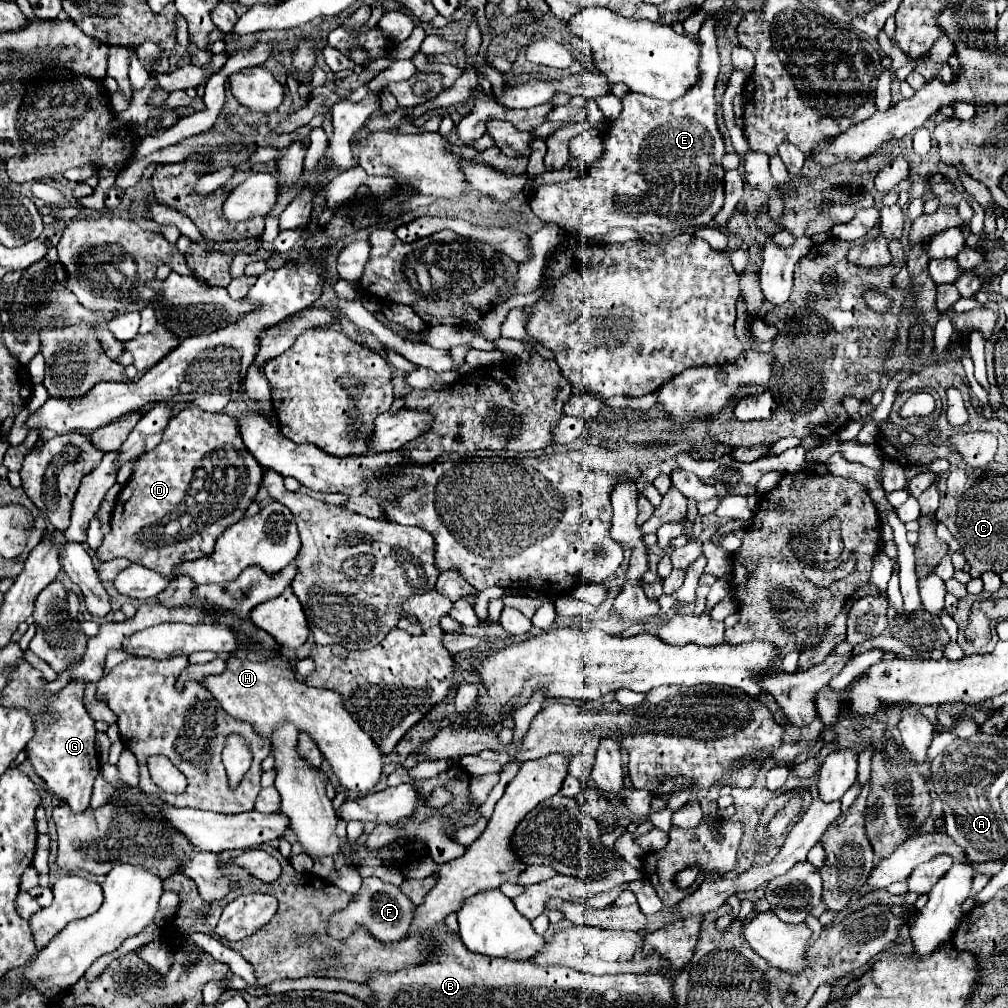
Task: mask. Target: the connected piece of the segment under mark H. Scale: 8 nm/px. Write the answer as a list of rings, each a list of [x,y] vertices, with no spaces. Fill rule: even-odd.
[[[228,613],[214,615],[210,619],[236,627],[240,643],[238,651],[226,659],[226,671],[204,679],[206,689],[216,697],[222,709],[232,717],[250,723],[254,731],[268,741],[272,741],[278,725],[296,725],[298,733],[306,733],[318,745],[322,757],[330,763],[338,783],[346,791],[370,793],[382,777],[382,753],[344,709],[340,695],[328,689],[310,689],[298,681],[294,669],[288,665],[288,657],[282,653],[282,647],[276,645],[268,633],[256,629],[250,619],[242,621]]]

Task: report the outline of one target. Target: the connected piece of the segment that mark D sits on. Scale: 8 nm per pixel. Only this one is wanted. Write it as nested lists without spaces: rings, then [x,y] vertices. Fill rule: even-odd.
[[[182,409],[182,411],[168,423],[168,427],[166,427],[166,431],[164,431],[164,437],[162,437],[162,441],[156,445],[156,449],[144,453],[144,455],[138,459],[138,463],[136,463],[136,467],[134,467],[134,471],[132,471],[130,481],[128,481],[128,483],[124,485],[124,489],[122,489],[122,491],[130,491],[130,493],[126,493],[126,495],[132,495],[132,497],[130,497],[126,503],[120,503],[120,501],[116,503],[116,507],[114,507],[114,511],[112,511],[112,519],[110,519],[112,531],[110,531],[110,535],[104,537],[102,545],[100,545],[98,551],[96,551],[96,557],[98,557],[100,561],[110,561],[110,559],[126,557],[126,559],[130,559],[132,563],[138,563],[138,565],[142,565],[142,567],[146,567],[146,569],[152,569],[152,571],[162,573],[162,575],[170,575],[172,569],[174,569],[178,563],[182,563],[182,561],[192,561],[192,559],[200,559],[200,557],[206,557],[206,555],[210,555],[210,553],[214,551],[216,539],[218,539],[230,525],[234,525],[236,521],[240,521],[242,515],[244,515],[244,511],[248,509],[248,505],[254,501],[254,497],[256,497],[256,493],[258,493],[258,487],[260,487],[260,479],[262,479],[262,467],[260,467],[260,463],[248,453],[248,449],[244,449],[244,443],[242,443],[242,439],[240,439],[238,425],[236,425],[236,419],[234,419],[234,417],[222,415],[222,413],[206,413],[206,411],[202,411],[202,409]],[[198,469],[206,473],[206,479],[202,479],[200,483],[196,481]],[[176,509],[178,509],[178,517],[168,519],[168,515],[172,515]]]

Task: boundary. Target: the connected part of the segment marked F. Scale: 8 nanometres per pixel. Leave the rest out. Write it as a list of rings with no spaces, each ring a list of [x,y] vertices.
[[[366,877],[362,881],[358,897],[344,911],[334,913],[330,917],[328,933],[336,939],[346,939],[354,929],[358,929],[360,925],[366,925],[368,931],[380,941],[400,941],[406,937],[408,925],[412,921],[410,907],[412,907],[412,901],[400,891],[400,887],[384,883],[378,877]]]

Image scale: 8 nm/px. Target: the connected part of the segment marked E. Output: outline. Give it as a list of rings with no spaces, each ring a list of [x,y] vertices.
[[[716,37],[704,39],[700,47],[700,85],[688,91],[682,99],[660,101],[630,93],[622,99],[622,113],[612,119],[612,125],[602,131],[604,153],[592,167],[576,179],[556,185],[540,185],[532,197],[532,211],[544,223],[556,223],[566,231],[578,231],[588,239],[600,237],[614,227],[630,227],[644,237],[674,237],[682,231],[708,225],[724,205],[724,171],[722,155],[724,137],[718,131],[714,85],[720,73],[720,57]]]

